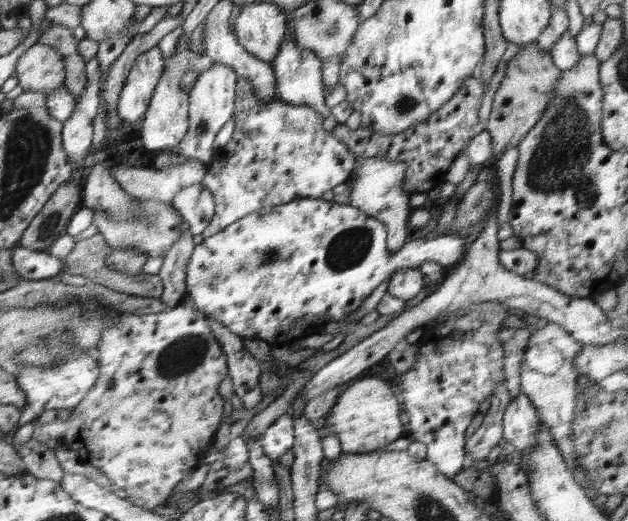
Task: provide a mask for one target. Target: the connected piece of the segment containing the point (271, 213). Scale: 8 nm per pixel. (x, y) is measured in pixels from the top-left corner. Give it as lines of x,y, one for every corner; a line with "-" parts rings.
322,198
310,199
295,199
291,203
283,204
279,207
265,207
259,211
255,211
251,215
244,216
235,223
230,224
225,230
205,238
201,243
194,246
189,264
187,264
186,274
186,295
191,297
194,308
201,313
205,313
211,321
216,321
229,329
231,333
238,335
243,340
258,339
260,342
274,345
290,345
296,341
303,340
309,336
321,334
321,330
325,329
325,324
341,321
345,316
349,317
352,312
355,312
368,298
374,290
376,290
381,282
385,282
396,272
419,268
424,263
435,262
443,268
451,268
452,265
459,263
462,257
465,257
465,235
446,233
441,236
429,236
419,239
409,240
397,251
391,253
391,250
386,245
387,229
383,221
371,218
366,212
359,210
351,205
337,203
336,201
325,201

